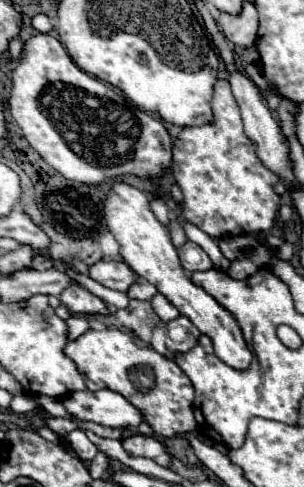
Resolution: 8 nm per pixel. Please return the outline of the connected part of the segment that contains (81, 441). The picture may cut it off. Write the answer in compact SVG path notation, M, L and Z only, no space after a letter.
M75 429L65 435L65 443L71 447L71 451L81 459L81 461L91 461L97 455L97 447L87 439L87 435L81 429Z

